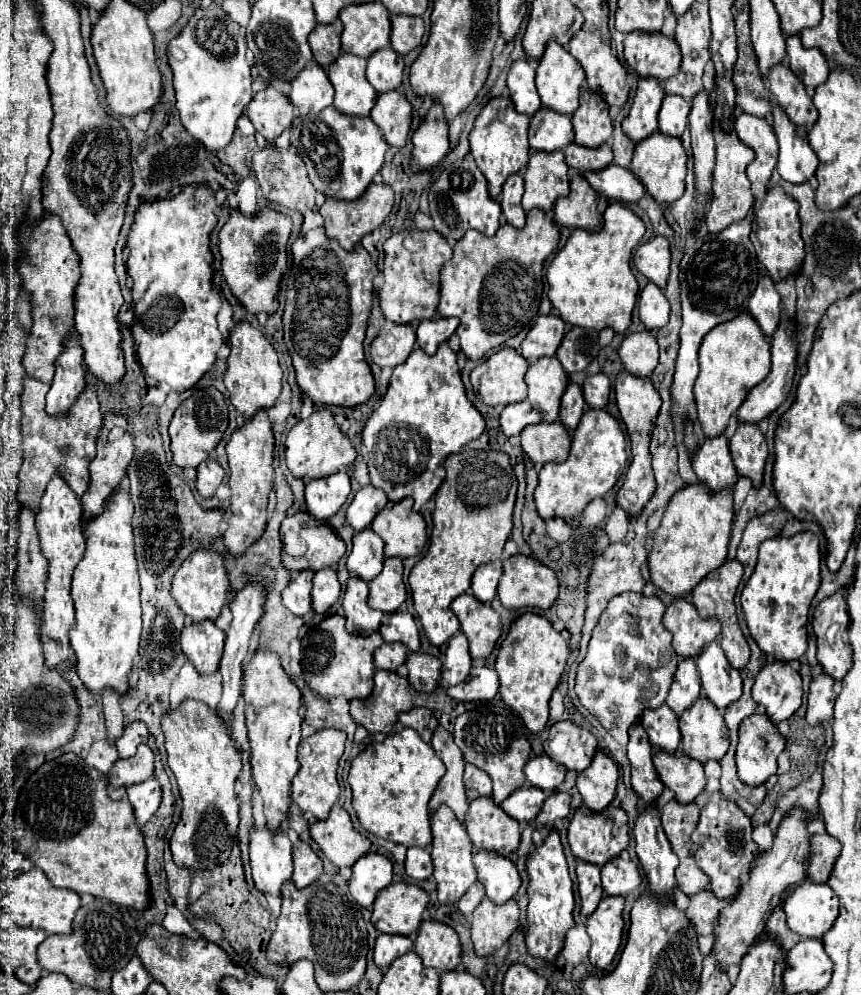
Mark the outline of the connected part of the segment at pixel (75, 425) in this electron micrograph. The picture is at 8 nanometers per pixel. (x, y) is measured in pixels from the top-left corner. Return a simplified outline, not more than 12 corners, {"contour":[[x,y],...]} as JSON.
{"contour":[[25,377],[17,501],[39,511],[55,469],[81,497],[103,413],[89,383],[71,415],[45,413]]}

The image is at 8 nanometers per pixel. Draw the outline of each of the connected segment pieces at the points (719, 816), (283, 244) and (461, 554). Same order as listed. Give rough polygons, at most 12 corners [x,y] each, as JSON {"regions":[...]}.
{"regions":[[[713,793],[691,835],[719,899],[757,859],[751,819]],[[229,209],[221,271],[249,313],[275,313],[291,217]],[[503,451],[449,455],[409,575],[433,645],[473,571],[501,559],[517,493]]]}

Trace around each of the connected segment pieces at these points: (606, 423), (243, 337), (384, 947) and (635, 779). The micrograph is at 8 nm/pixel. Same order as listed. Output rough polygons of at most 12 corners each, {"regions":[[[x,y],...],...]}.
{"regions":[[[609,379],[583,383],[591,409],[563,463],[539,471],[541,519],[573,519],[605,497],[627,463],[625,435],[603,411]],[[235,323],[223,381],[249,419],[281,395],[273,345]],[[379,935],[373,951],[377,967],[389,967],[413,949],[405,935]],[[639,723],[629,729],[631,785],[645,803],[657,801],[663,783],[653,745]]]}

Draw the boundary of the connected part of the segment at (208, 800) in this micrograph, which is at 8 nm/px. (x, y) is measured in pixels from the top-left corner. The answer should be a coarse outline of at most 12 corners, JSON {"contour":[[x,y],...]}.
{"contour":[[185,699],[161,719],[183,799],[173,861],[213,869],[239,825],[241,753]]}

